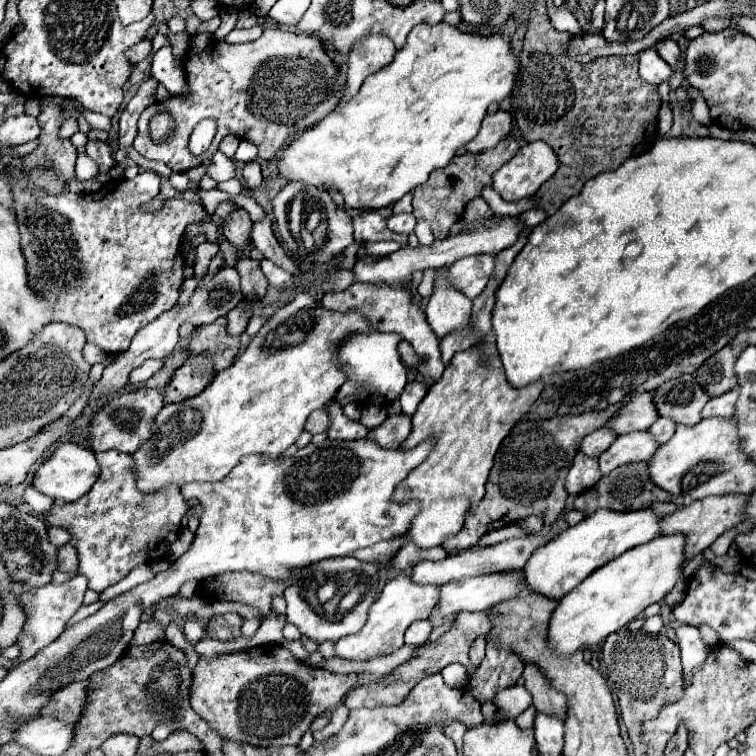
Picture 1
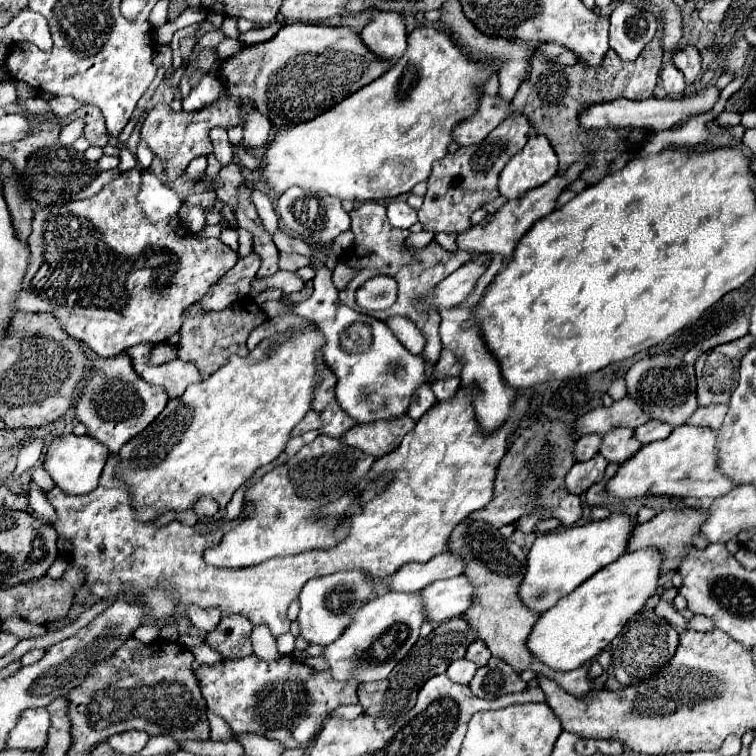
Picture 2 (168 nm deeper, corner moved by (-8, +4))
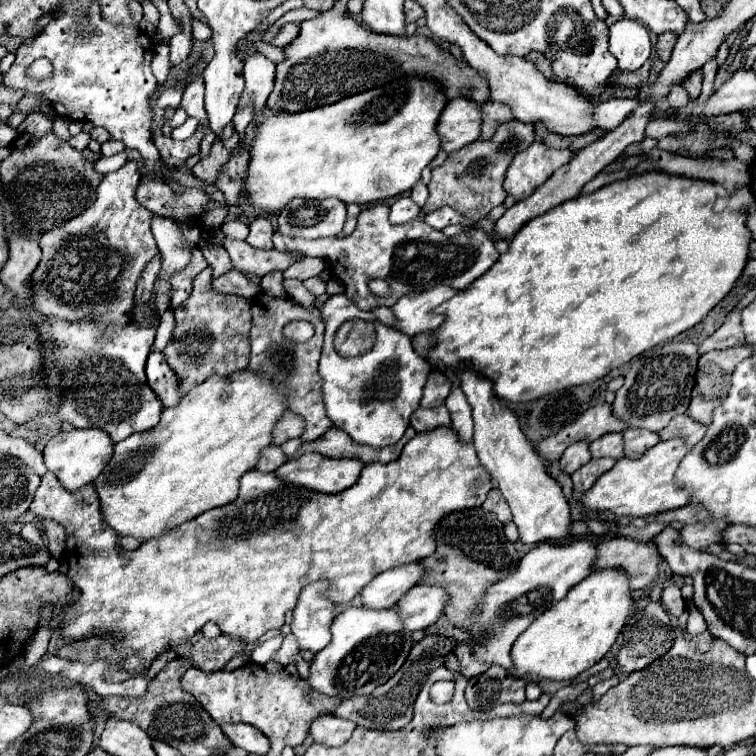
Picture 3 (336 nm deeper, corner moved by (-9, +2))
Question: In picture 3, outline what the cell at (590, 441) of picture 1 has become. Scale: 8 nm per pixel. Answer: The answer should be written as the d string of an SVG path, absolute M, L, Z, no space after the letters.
M582 440L582 442L576 442L572 446L568 446L560 458L560 464L564 468L564 472L572 474L576 472L580 466L584 466L592 456L590 456L590 450L588 450L588 442Z

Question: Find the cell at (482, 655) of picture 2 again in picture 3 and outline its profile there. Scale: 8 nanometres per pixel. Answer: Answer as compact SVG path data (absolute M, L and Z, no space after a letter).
M460 644L458 650L462 650L462 652L458 652L458 656L460 656L460 664L462 664L462 674L464 674L466 678L472 678L472 676L482 674L482 672L488 670L488 664L486 664L486 662L480 662L480 660L470 652L468 646Z

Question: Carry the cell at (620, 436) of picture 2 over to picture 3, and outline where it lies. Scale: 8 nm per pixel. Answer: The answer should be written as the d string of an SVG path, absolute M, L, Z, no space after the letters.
M612 432L612 434L604 434L602 438L590 442L590 454L594 458L622 458L624 456L624 436L620 432Z

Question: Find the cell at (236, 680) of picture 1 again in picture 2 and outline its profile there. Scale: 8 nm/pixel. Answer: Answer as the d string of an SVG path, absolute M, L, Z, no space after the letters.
M255 654L237 660L223 660L213 666L201 664L199 670L195 670L195 678L207 708L221 716L233 728L233 734L263 734L279 740L285 748L307 748L331 710L343 704L357 704L359 684L355 680L337 682L327 670L315 672L293 656L265 662Z

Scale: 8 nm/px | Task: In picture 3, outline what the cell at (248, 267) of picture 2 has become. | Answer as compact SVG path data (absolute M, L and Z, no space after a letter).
M226 238L222 242L222 246L226 248L226 252L230 254L232 266L236 270L240 270L242 274L252 274L252 276L266 276L272 270L280 270L284 272L296 258L286 254L286 252L278 252L278 250L262 250L262 248L254 248L250 244L246 244L244 240L234 240L234 238Z

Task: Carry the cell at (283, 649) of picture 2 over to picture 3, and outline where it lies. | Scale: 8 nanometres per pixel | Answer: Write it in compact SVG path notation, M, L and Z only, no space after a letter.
M276 636L276 638L268 638L268 640L260 642L260 644L254 648L254 652L252 652L252 660L254 660L256 664L264 666L268 660L272 660L274 652L282 646L282 640L284 640L284 636Z

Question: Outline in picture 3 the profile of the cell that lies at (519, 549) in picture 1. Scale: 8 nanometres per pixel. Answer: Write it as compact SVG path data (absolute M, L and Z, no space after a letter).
M420 562L386 570L360 592L362 604L368 608L390 608L408 592L408 588L420 584L424 576L428 576L428 570Z

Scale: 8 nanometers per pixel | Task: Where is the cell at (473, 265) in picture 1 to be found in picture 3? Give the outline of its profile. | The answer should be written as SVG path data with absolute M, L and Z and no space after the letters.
M438 284L430 290L402 296L392 308L396 312L396 318L400 320L400 328L396 330L408 336L414 336L416 332L436 330L444 322L444 314L434 314L434 308L450 300L454 294L456 294L454 288Z

